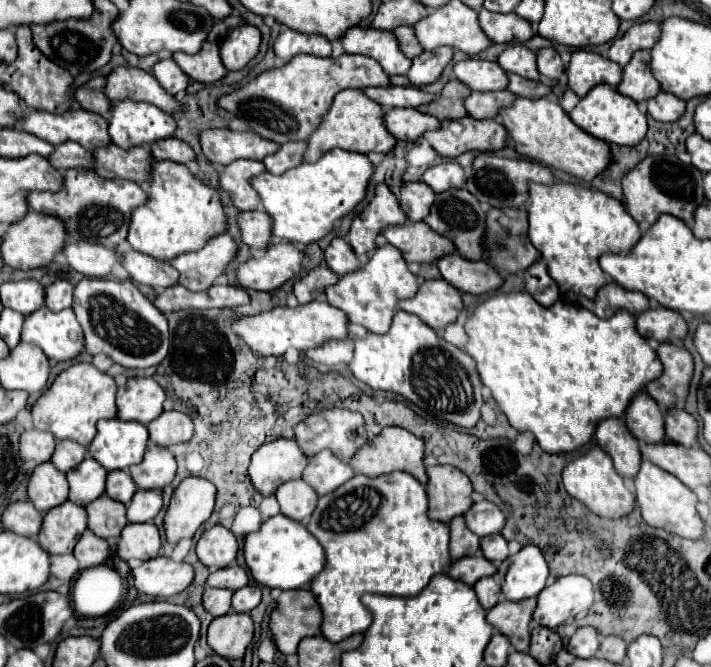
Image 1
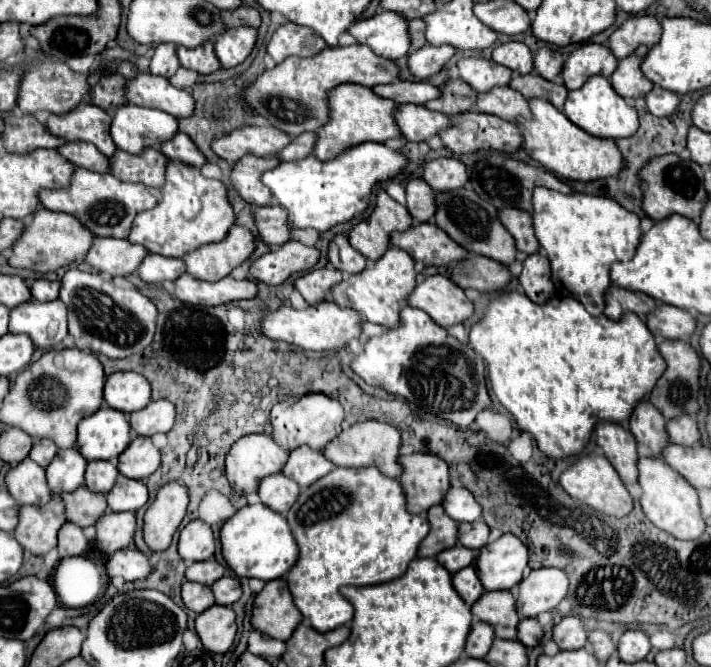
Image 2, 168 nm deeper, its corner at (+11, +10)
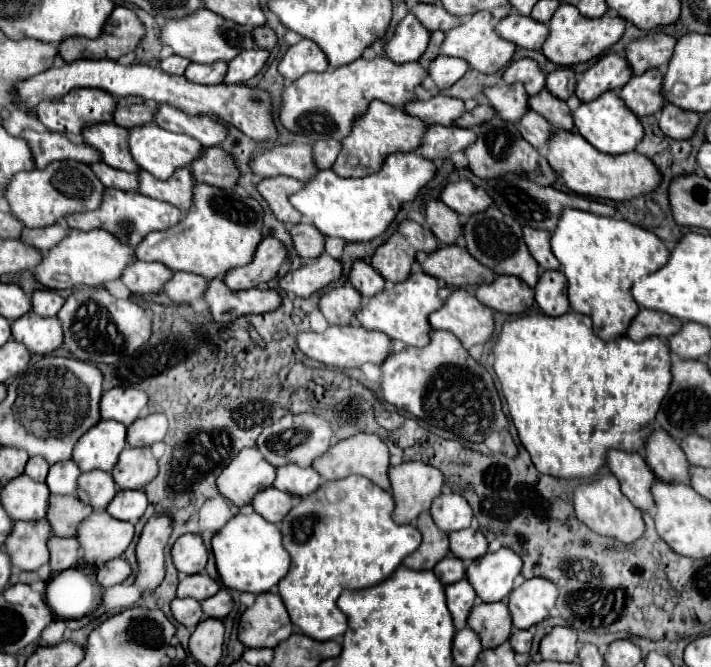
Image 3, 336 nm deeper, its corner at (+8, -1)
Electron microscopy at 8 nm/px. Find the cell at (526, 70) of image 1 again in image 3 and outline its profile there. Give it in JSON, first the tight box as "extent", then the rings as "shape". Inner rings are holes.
{"extent":[502,59,544,95],"shape":[[[518,59],[518,61],[512,61],[506,71],[504,71],[504,77],[502,77],[506,83],[516,83],[516,81],[522,81],[528,95],[536,95],[538,91],[544,89],[544,73],[540,71],[538,63],[534,59]]]}

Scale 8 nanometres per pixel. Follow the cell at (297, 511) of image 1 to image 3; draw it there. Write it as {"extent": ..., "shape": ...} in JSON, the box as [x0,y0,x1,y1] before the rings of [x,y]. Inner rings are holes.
{"extent":[252,487,294,523],"shape":[[[268,487],[268,489],[260,491],[260,495],[256,495],[256,499],[252,501],[252,507],[266,521],[280,523],[288,515],[288,511],[292,509],[292,501],[294,501],[292,495],[278,491],[276,487]]]}

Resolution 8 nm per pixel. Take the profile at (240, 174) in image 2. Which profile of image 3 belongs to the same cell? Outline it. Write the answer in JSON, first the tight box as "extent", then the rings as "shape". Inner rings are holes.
{"extent":[256,175,302,225],"shape":[[[284,175],[264,177],[262,181],[256,183],[256,191],[270,205],[270,211],[274,213],[274,217],[286,225],[300,221],[300,213],[296,213],[294,207],[288,203],[288,195],[296,193],[300,187],[302,187],[300,181]]]}

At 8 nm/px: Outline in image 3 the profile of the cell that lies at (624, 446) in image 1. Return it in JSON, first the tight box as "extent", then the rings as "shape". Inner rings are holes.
{"extent":[606,449,656,511],"shape":[[[610,449],[606,457],[608,469],[616,475],[620,481],[622,493],[640,509],[650,511],[654,501],[650,495],[650,485],[654,483],[656,475],[652,469],[644,463],[644,459],[638,453],[626,453],[618,449]]]}

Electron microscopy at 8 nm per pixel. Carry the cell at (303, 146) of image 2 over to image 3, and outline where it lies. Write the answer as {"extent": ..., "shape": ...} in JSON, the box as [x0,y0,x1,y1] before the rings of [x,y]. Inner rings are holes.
{"extent":[312,139,340,169],"shape":[[[326,139],[326,141],[316,141],[312,145],[312,157],[318,169],[330,169],[332,163],[336,161],[336,155],[340,151],[340,143],[336,139]]]}

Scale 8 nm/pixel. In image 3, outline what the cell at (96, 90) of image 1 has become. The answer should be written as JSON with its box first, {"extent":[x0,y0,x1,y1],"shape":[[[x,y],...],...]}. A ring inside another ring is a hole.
{"extent":[114,97,158,127],"shape":[[[120,97],[114,109],[114,123],[120,127],[138,127],[152,121],[152,111],[158,107],[156,101],[146,101],[140,97]]]}

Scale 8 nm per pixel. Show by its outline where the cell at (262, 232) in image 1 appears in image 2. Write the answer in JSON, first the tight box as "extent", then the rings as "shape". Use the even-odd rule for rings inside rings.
{"extent":[255,204,293,246],"shape":[[[279,204],[255,208],[255,220],[261,240],[269,246],[281,246],[291,240],[293,228],[289,228],[289,214],[285,208],[279,208]]]}

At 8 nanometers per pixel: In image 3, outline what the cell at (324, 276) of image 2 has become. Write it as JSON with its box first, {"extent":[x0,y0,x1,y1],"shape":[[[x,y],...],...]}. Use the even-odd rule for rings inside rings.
{"extent":[318,285,360,325],"shape":[[[352,285],[334,287],[320,295],[318,307],[330,325],[348,325],[354,319],[356,307],[360,307],[360,293]]]}

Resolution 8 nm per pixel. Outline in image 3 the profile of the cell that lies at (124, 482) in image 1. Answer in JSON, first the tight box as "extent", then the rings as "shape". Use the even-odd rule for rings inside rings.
{"extent":[76,469,116,511],"shape":[[[98,469],[96,471],[88,471],[88,473],[82,473],[76,495],[78,495],[80,501],[88,503],[96,511],[106,509],[106,505],[116,495],[116,483],[114,483],[112,473],[98,471]]]}

